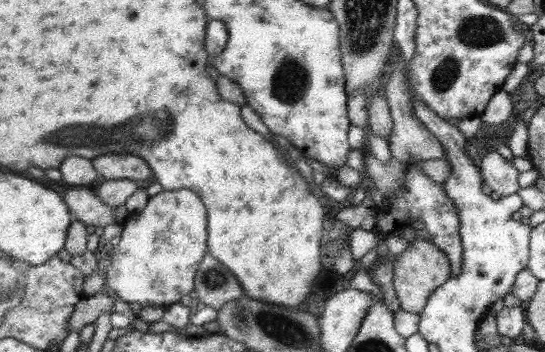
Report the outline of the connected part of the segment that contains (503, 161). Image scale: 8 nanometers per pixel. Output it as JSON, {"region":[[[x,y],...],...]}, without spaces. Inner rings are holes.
{"region":[[[497,151],[485,154],[481,159],[480,168],[482,181],[500,197],[517,194],[519,191],[519,170],[515,168],[512,160],[504,158]]]}

